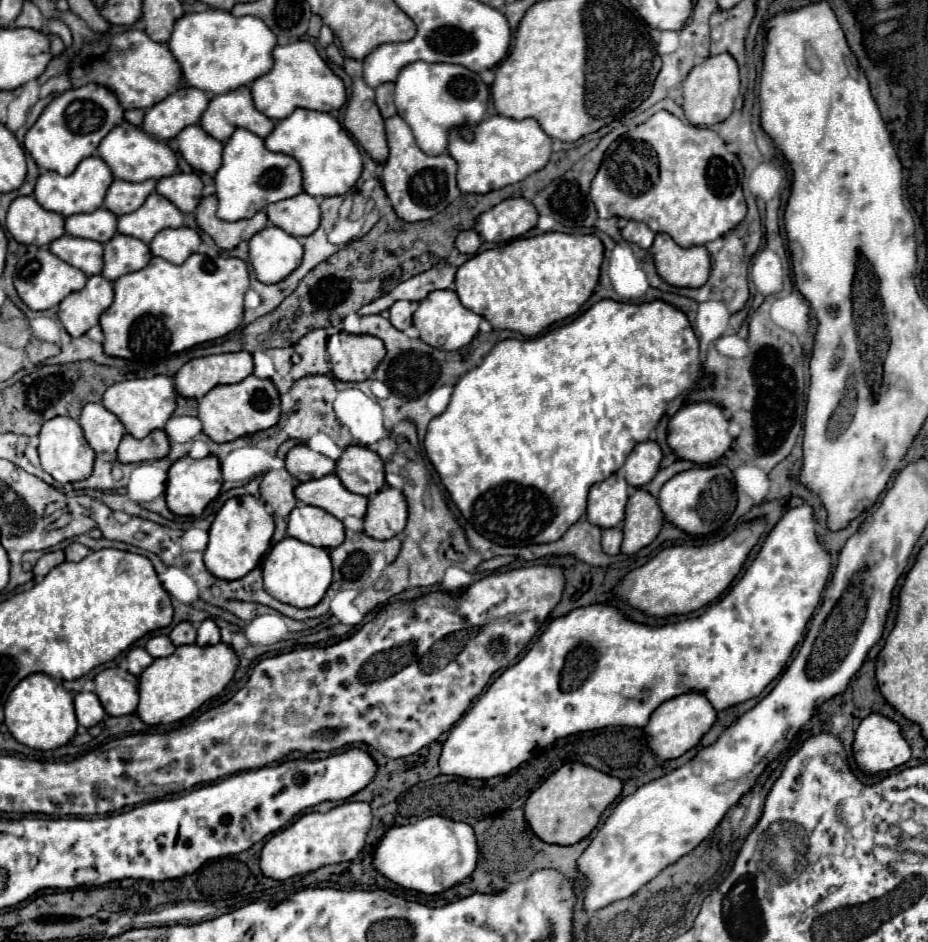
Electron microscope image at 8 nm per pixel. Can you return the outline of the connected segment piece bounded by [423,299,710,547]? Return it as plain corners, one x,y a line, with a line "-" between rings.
604,299
594,303
586,313
578,315
572,323
552,329
546,335
540,335
534,339
504,339
496,343
492,351
486,355
486,359
482,361
482,365
478,365
476,369
460,377
460,381
454,385
450,405
446,407
442,415
430,421
423,445
430,463
440,475
442,485
450,493
450,499
456,503
462,517
468,523
472,523
472,527
482,537
486,537
488,541
496,545
508,545
508,547
526,547
530,543
532,545
552,543
552,541
558,541
568,531
568,527
574,525
586,513
586,497
590,487
602,479
608,479
614,471
618,471
624,459
630,455
630,451
638,443
650,437
650,431
666,413
668,403
674,397
680,397
686,391
690,391
694,383
710,385
700,371
698,339
682,311
674,309
670,303
664,303
664,301
632,305
632,303
618,303
612,299

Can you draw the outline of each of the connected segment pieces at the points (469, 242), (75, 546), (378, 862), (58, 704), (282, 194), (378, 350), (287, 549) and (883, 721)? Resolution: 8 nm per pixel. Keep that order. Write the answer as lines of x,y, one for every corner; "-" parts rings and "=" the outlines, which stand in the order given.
470,229
470,231
460,231
458,237
456,237
456,249
458,249
460,253
474,255
474,253
480,249
480,245
482,245
482,239
480,239
480,235
478,235
474,229
=
70,543
64,549
64,553
66,553
66,561
82,561
90,553
90,549
84,547
84,545
80,545
80,543
=
440,815
426,817
414,825
392,827
380,839
374,851
374,867
390,881
420,893
442,893
466,877
470,877
478,863
478,843
474,829
468,823
452,821
=
32,673
12,689
4,705
4,717
4,723
16,741
42,751
66,745
78,727
72,693
50,679
46,673
=
246,129
234,131
234,135
224,143
222,167
218,169
214,179
218,195
218,217
224,221
250,219
266,205
296,197
304,191
302,169
298,161
290,155
268,151
264,139
=
340,331
328,339
328,355
336,379
360,383
374,373
386,349
382,341
372,335
350,335
=
286,537
270,549
270,553
262,563
262,573
264,573
264,589
274,599
304,609
314,607
324,597
332,581
332,563
326,549
312,547
294,537
=
870,713
862,719
854,739
854,759
862,771
890,771
908,763
910,757
910,745
896,721
880,713

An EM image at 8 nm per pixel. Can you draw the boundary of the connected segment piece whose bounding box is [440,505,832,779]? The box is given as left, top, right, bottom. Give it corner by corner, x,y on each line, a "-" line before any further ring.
800,505
794,507
790,511
786,511
786,515
776,523
776,527
770,531
770,535
766,537
760,553
756,555
754,563
748,567
748,571
744,573
744,577
714,605
710,605
702,615
698,617
688,617
684,621
676,621
676,623
666,623
660,627
648,627
648,625
640,625
636,621
632,621
630,617
626,617
620,609
610,607
610,605
588,605
588,607
580,607
570,611
564,617
554,619
548,629
540,635
540,639
532,645
532,649
512,667
508,667
490,687
484,695
480,695
476,699
476,703
470,707
470,711
450,729
448,739
444,741
442,747
442,755
440,755
440,771
444,775
456,775
456,777
464,777
464,779
490,779
490,777
498,777
498,775
506,775
512,769
516,769
518,765
522,765
522,761
528,761
532,757
532,749
534,747
546,747
550,743
554,743
556,739
568,737
568,735
576,735
576,733
584,733
584,731
594,731
594,729
602,729
602,727
644,727
650,721
650,715
658,709
658,705
662,705
664,701
696,691
696,693
706,693
708,701
712,703
712,707
716,711
728,709
732,705
738,705
742,701
748,701
752,697
758,697
764,687
782,673
786,661
790,659
794,647
798,645
798,641
804,635
806,623
810,619
810,615
814,613
814,609
820,603
822,591
826,587
828,575
830,575
830,567
832,567
832,557
830,551
824,547
824,543
818,541
818,521
814,519
814,507
812,505

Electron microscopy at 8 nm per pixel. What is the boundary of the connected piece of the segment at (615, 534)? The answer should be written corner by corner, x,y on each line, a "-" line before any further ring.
612,527
612,529
602,531
602,549
608,555
618,555
620,543
622,543
622,529
620,527

